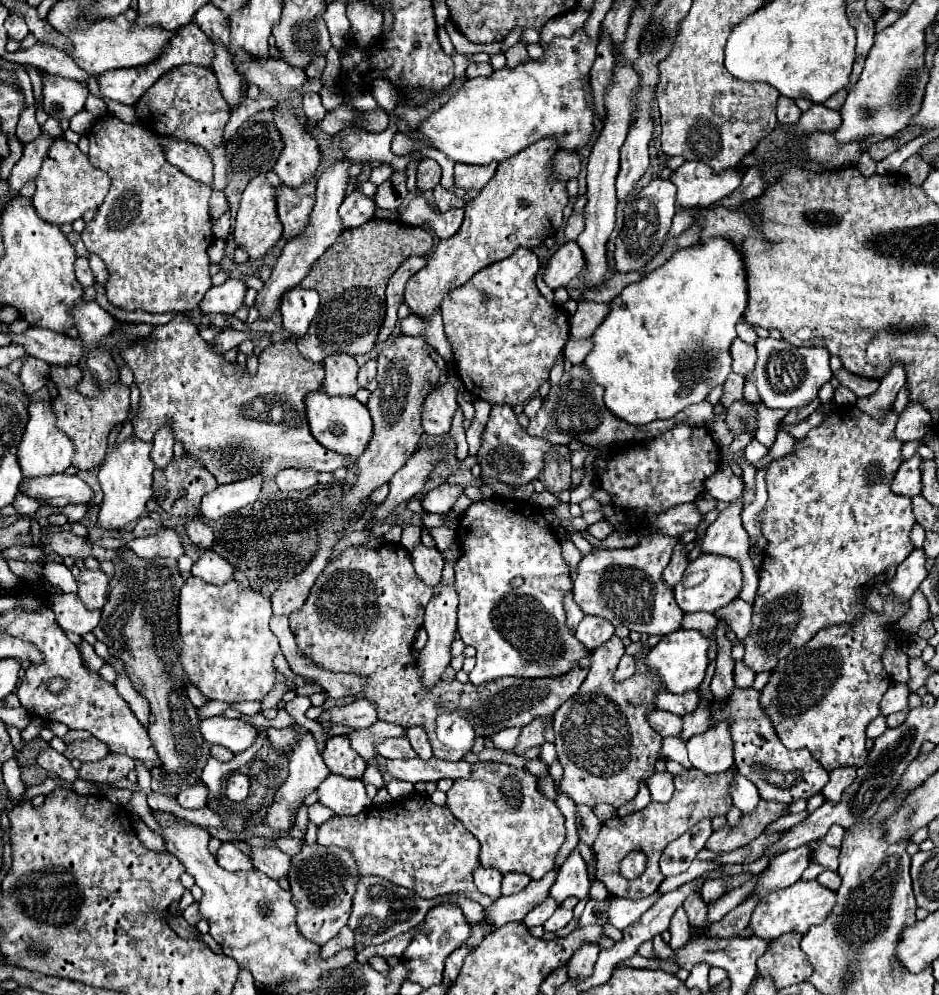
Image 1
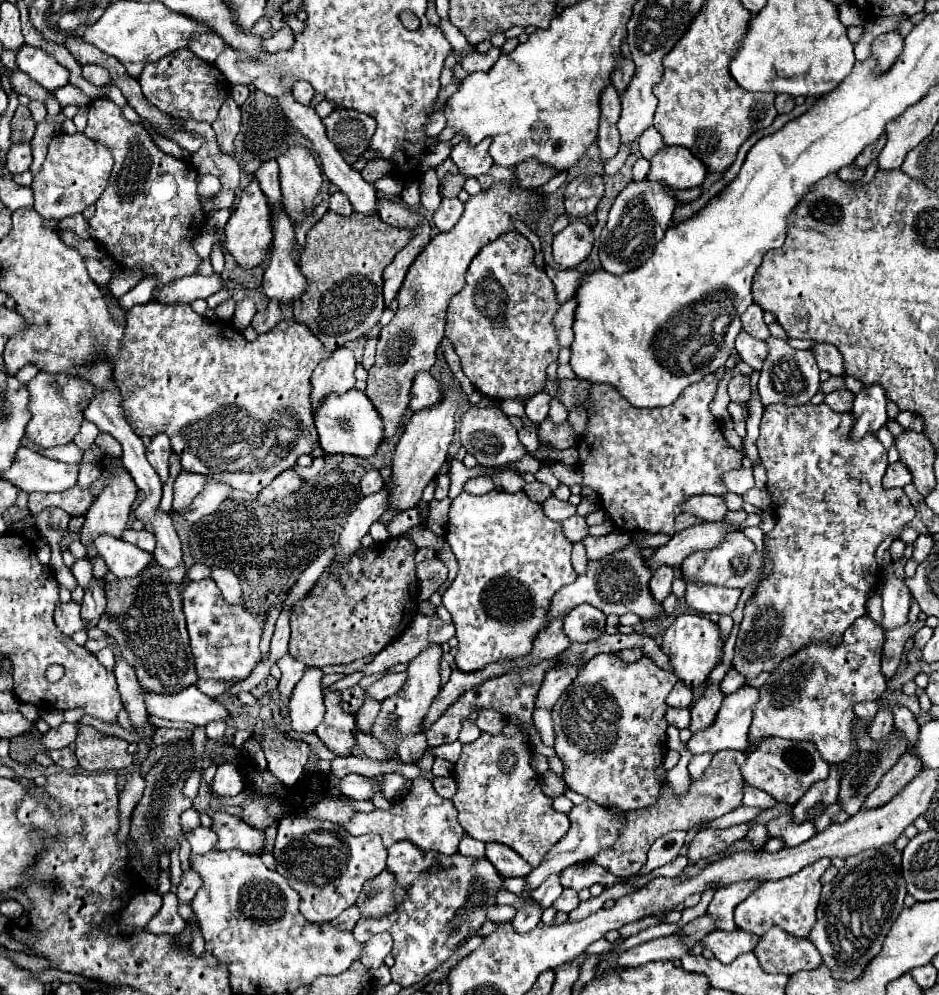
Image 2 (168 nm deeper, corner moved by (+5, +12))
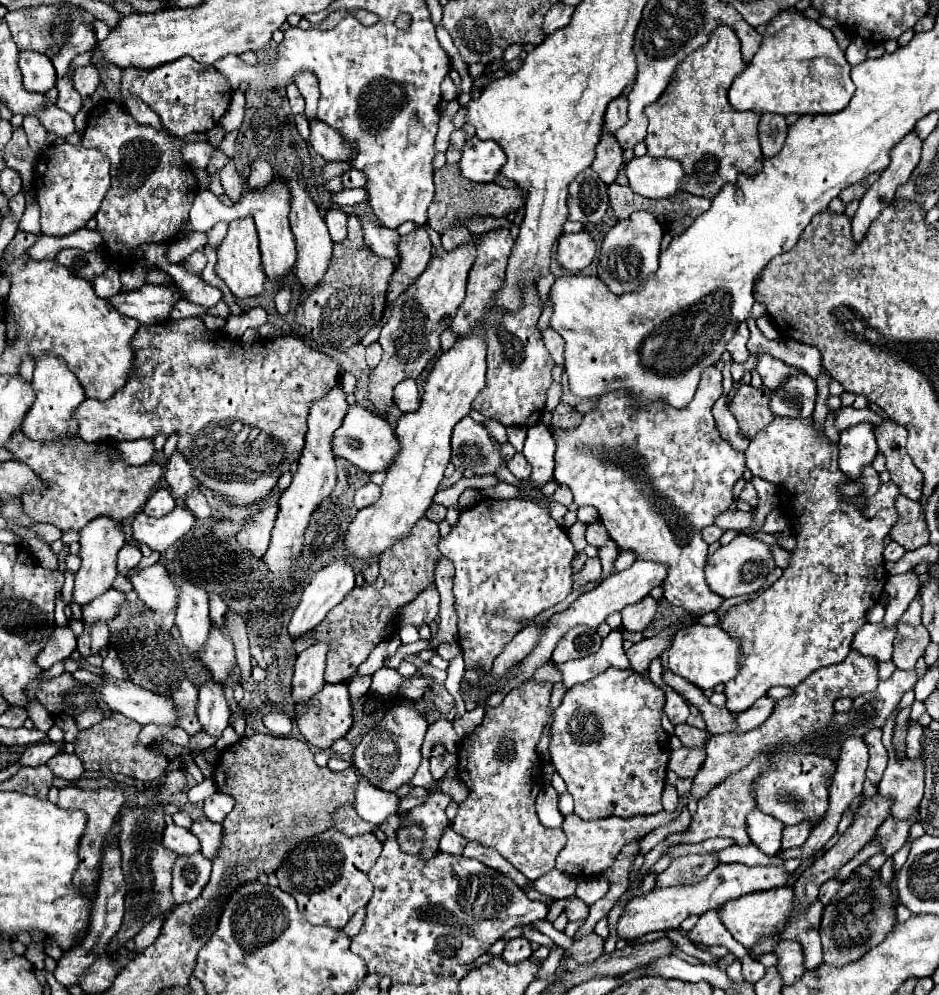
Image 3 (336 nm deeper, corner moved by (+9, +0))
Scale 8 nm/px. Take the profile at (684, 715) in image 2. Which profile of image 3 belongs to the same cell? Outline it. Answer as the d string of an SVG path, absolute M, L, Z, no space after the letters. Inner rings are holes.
M688 724L676 726L676 732L674 732L674 734L680 738L682 746L686 746L686 748L704 746L704 742L706 742L706 738L708 738L708 732L706 732L706 730L698 730L698 728L692 728L692 726L688 726Z

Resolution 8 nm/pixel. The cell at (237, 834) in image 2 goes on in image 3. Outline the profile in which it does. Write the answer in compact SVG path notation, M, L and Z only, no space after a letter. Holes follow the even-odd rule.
M196 818L190 826L190 832L200 840L200 852L212 860L222 844L222 824L214 824L206 818Z

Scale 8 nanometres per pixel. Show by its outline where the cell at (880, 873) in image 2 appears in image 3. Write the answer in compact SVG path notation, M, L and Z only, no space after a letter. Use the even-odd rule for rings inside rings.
M858 876L846 880L836 898L824 908L820 924L824 962L830 966L844 966L858 960L862 954L866 954L870 948L878 946L886 938L894 922L896 912L890 896L890 886L884 886L878 876L872 880L864 880Z

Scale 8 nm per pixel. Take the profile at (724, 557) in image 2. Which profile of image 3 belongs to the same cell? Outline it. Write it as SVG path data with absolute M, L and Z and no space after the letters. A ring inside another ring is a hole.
M738 534L728 546L718 548L706 564L706 582L712 592L720 594L722 598L732 598L732 596L742 596L742 594L752 594L760 590L768 578L768 574L776 568L776 562L772 558L770 546L764 544L762 540L746 534Z

